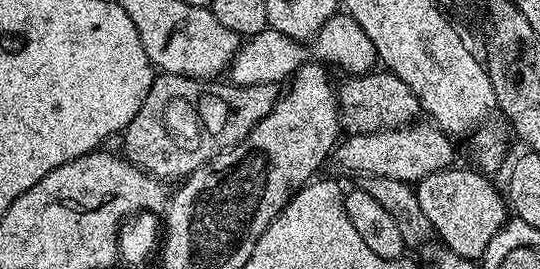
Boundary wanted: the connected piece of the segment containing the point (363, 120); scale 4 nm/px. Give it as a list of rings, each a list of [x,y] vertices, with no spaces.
[[[372,71],[352,76],[351,81],[340,84],[337,89],[342,120],[351,133],[382,133],[385,129],[401,129],[420,116],[419,96],[409,86],[401,83],[390,71]]]

